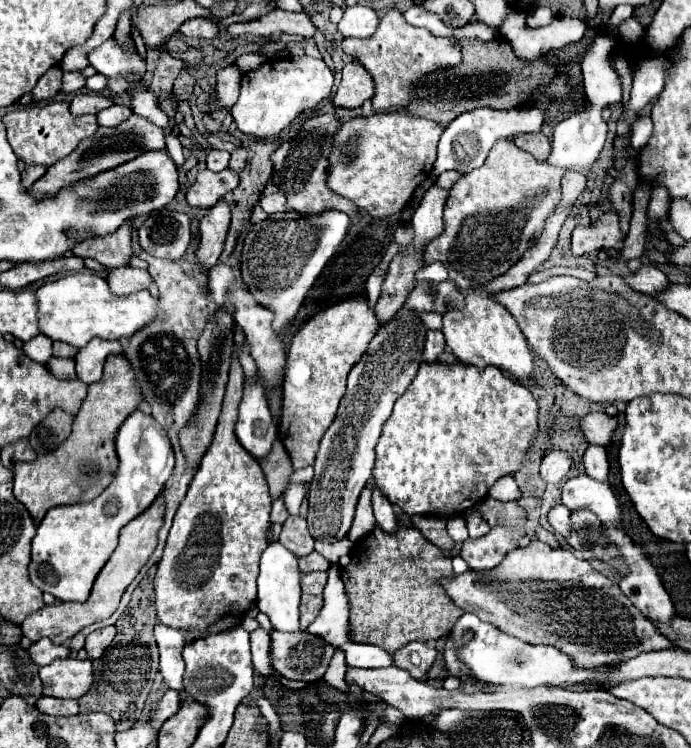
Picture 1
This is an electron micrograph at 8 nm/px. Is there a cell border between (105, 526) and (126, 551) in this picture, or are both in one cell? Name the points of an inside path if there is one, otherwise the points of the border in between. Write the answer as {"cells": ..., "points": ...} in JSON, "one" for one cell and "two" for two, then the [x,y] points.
{"cells":"two","points":[[103,567],[118,546],[120,531],[131,520],[135,519]]}

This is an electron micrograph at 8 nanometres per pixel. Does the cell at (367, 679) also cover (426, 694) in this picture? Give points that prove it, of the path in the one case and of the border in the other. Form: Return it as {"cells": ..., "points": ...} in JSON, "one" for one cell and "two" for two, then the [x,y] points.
{"cells":"one","points":[[396,687]]}

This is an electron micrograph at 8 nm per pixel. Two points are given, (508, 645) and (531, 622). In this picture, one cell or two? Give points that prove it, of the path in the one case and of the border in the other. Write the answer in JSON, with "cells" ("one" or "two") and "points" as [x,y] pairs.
{"cells":"two","points":[[480,618],[489,624],[493,624],[493,626],[502,630],[505,634],[515,636],[519,640],[524,640],[534,645],[549,645],[560,650]]}

